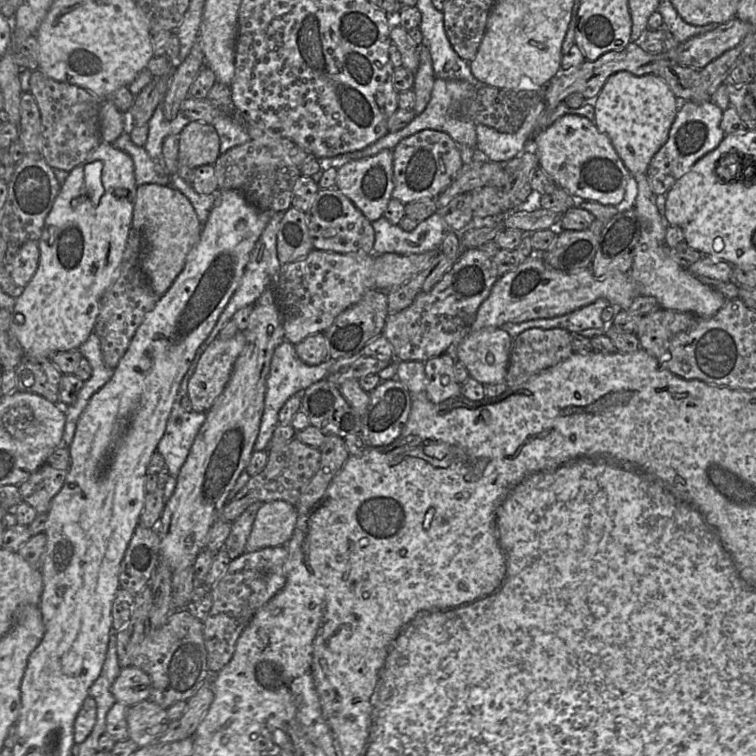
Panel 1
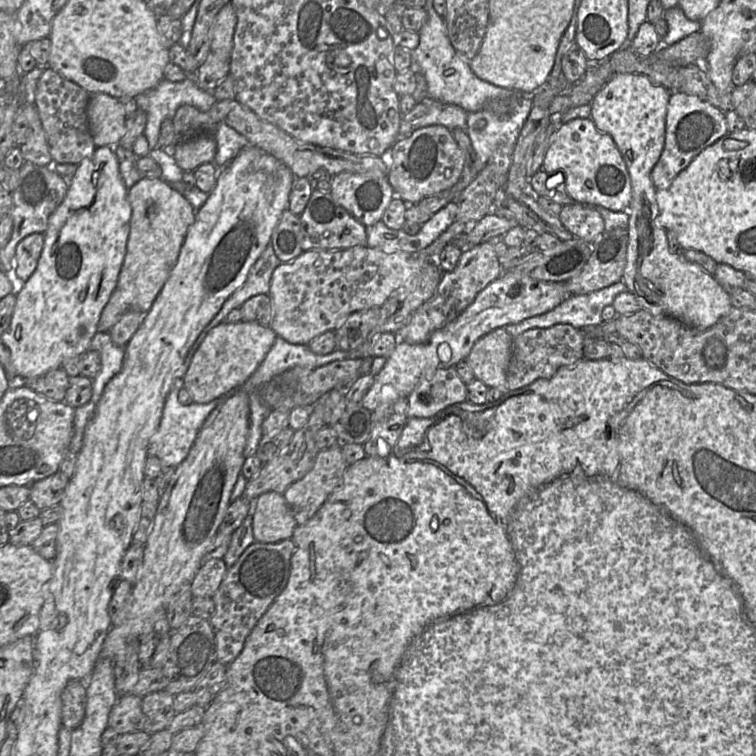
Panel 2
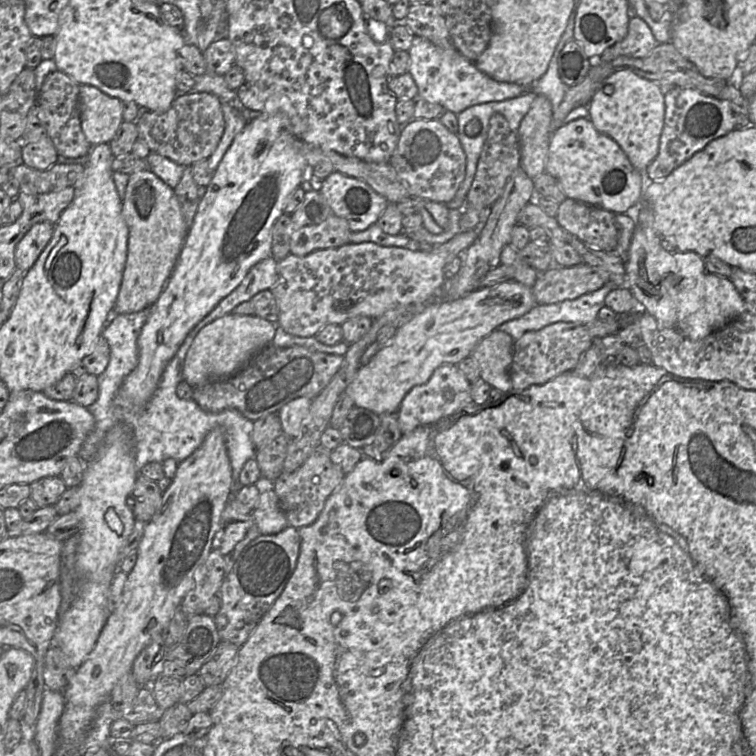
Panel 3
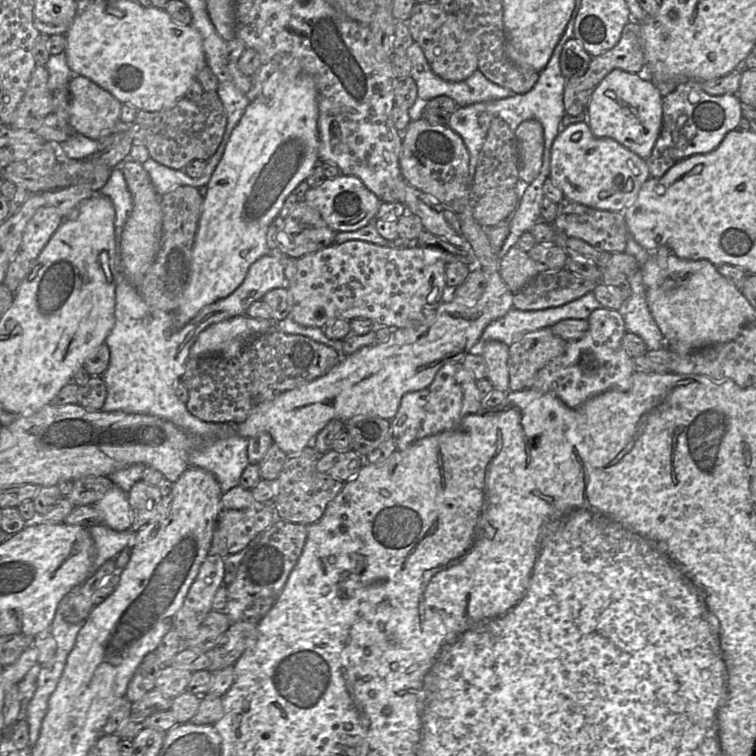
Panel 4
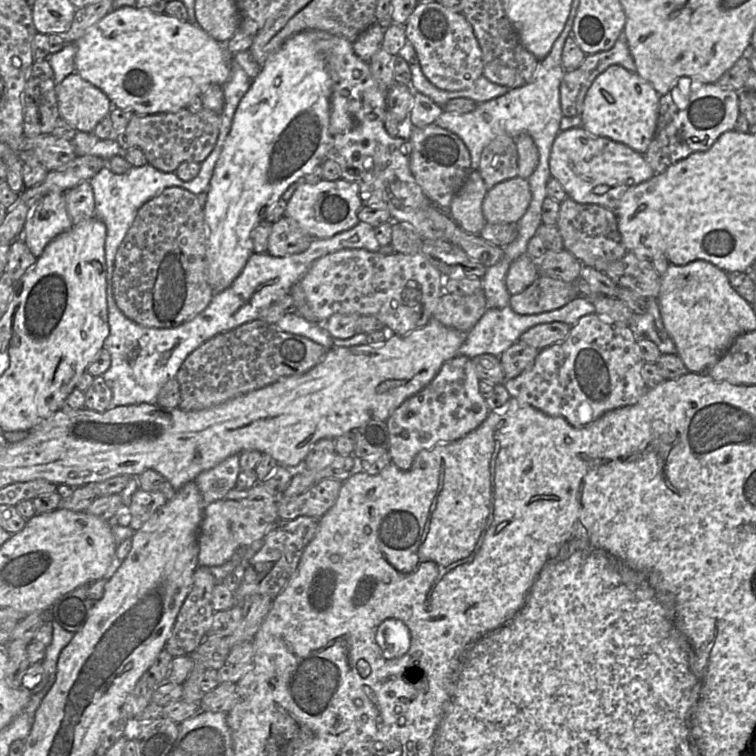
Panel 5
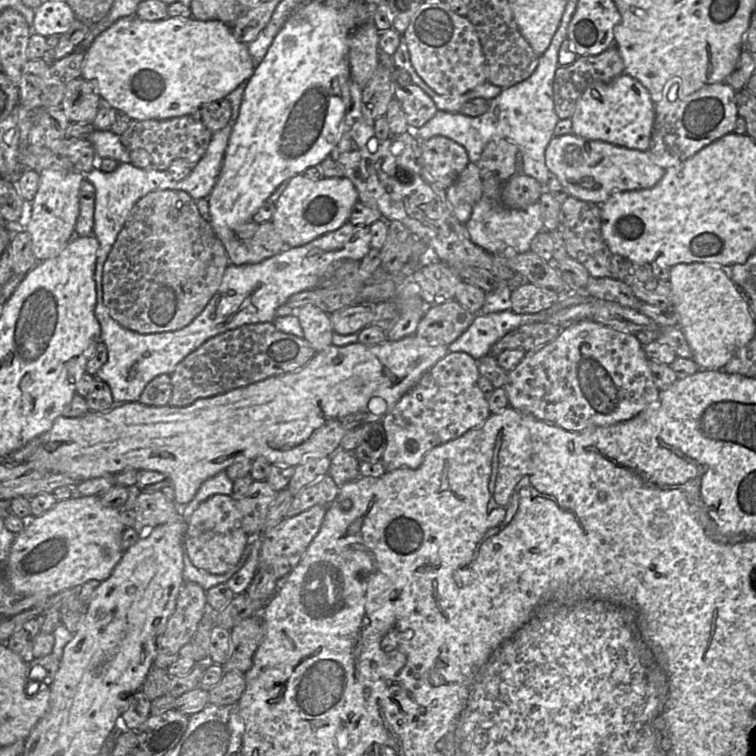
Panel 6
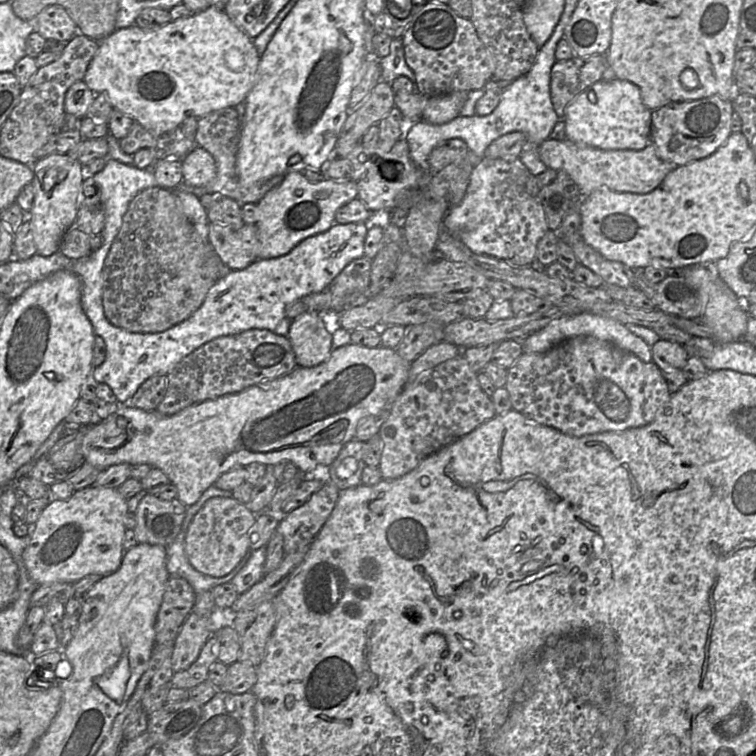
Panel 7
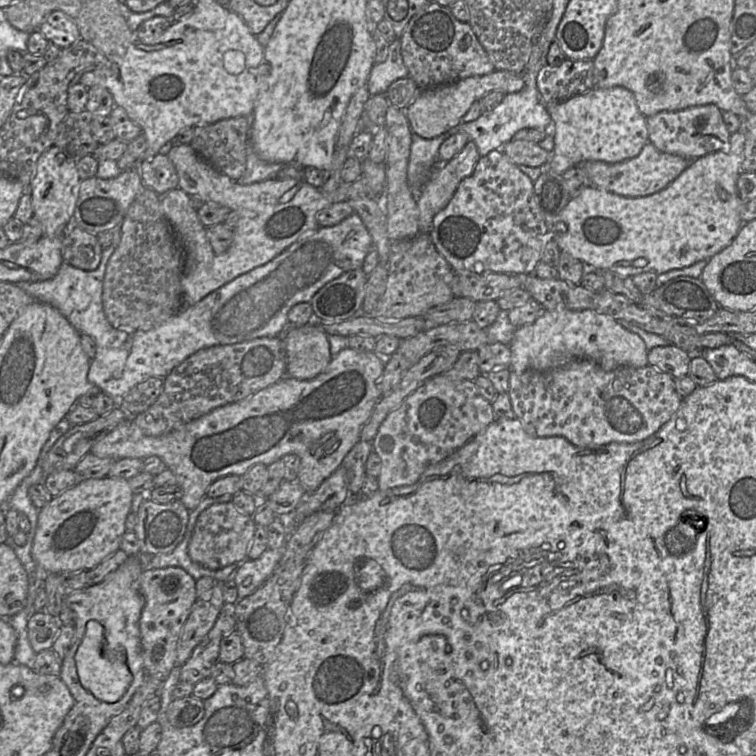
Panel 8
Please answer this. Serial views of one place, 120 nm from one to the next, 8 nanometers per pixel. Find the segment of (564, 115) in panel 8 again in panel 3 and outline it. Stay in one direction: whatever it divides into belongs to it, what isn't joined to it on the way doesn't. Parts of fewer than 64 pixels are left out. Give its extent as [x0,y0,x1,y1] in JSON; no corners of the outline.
[588,69,665,184]

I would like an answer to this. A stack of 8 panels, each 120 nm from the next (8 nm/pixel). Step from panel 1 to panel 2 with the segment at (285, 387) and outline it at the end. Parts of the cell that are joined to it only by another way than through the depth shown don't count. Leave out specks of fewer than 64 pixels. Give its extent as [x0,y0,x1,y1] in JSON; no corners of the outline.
[241,336,348,459]

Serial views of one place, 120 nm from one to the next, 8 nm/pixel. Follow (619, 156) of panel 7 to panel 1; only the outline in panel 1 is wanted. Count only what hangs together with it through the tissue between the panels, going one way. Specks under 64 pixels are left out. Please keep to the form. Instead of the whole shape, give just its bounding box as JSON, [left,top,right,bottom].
[532,114,631,206]

